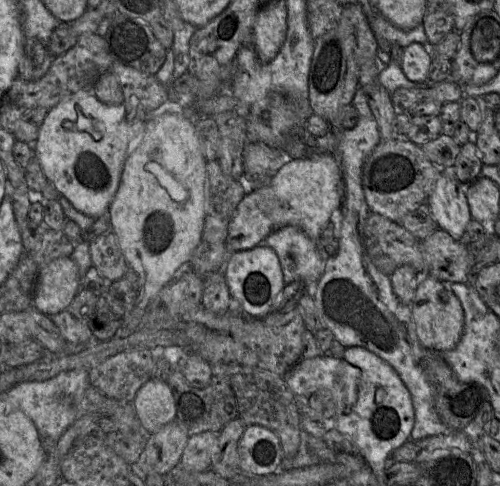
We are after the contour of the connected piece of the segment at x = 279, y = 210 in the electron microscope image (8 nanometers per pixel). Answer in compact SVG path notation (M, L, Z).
M330 153L285 163L263 186L246 193L228 226L229 254L258 246L268 235L288 225L299 227L316 244L333 211L341 209L344 182L340 165Z

